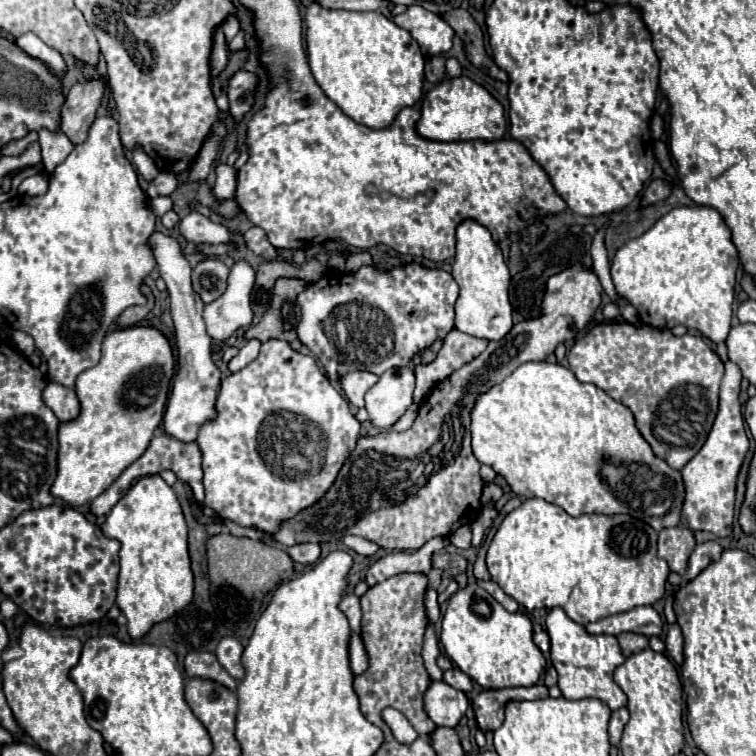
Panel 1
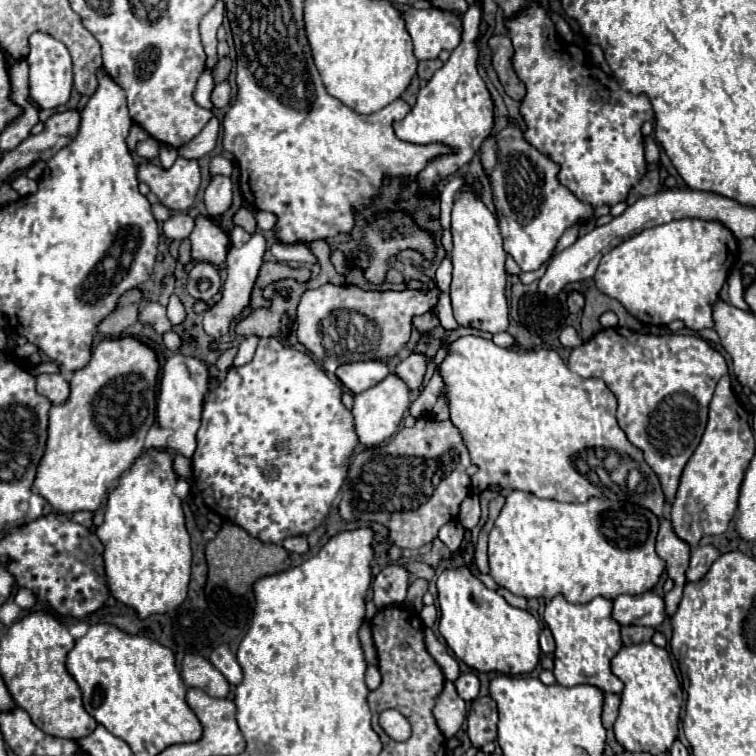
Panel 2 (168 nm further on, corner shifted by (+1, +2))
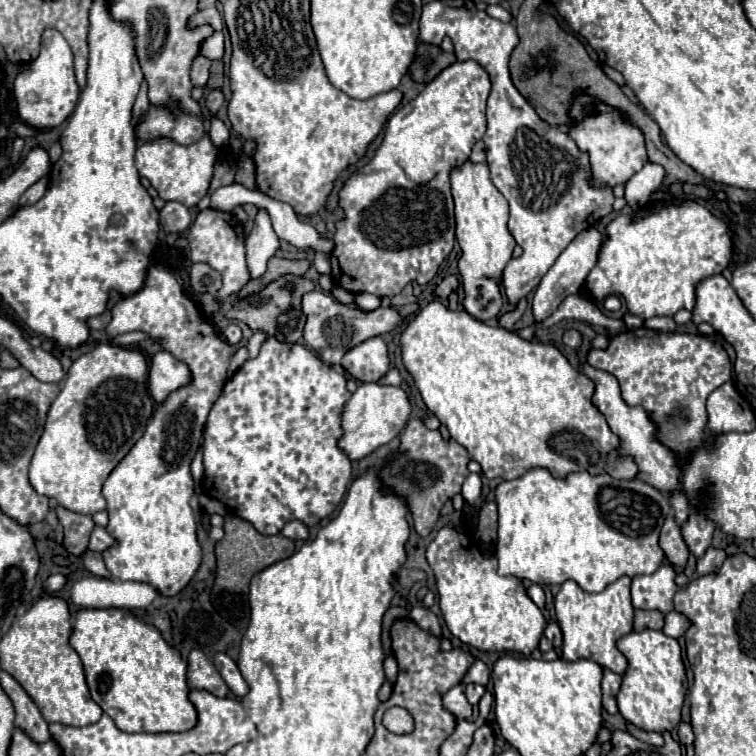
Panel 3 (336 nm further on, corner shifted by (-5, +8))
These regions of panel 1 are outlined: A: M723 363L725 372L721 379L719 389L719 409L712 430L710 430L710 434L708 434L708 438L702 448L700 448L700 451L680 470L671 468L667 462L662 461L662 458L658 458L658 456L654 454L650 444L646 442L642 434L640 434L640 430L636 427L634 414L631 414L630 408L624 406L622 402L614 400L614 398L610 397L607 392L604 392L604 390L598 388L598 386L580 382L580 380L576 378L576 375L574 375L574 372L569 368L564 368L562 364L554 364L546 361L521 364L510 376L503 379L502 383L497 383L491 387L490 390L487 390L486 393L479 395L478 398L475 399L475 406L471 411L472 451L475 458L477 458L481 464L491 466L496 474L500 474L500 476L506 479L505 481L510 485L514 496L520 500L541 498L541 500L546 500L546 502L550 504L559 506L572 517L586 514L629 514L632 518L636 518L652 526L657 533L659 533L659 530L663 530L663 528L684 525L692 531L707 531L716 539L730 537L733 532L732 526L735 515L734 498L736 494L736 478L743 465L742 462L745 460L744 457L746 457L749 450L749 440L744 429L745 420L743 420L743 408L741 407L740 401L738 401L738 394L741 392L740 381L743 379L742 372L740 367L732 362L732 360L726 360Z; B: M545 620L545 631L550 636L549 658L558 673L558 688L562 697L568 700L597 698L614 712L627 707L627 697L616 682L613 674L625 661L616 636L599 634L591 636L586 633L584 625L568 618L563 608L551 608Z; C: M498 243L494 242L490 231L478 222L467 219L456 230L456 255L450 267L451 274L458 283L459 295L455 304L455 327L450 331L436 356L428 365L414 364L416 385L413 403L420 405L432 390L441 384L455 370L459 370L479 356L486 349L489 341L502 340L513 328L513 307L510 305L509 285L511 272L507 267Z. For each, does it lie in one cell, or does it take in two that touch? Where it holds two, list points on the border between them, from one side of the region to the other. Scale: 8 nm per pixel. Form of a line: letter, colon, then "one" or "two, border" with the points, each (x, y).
A: two, border (680, 470), (685, 489), (685, 496), (681, 505), (681, 524)
B: one
C: two, border (454, 327), (474, 337), (480, 337), (488, 341)

